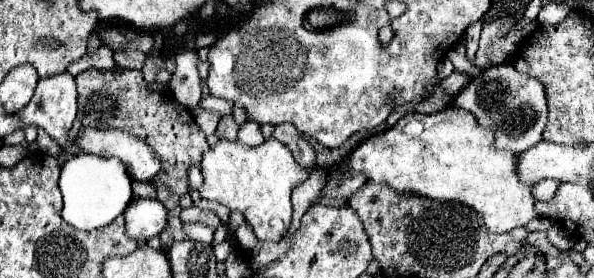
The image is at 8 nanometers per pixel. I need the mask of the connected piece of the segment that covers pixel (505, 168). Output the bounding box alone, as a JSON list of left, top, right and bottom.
[337,106,537,232]

